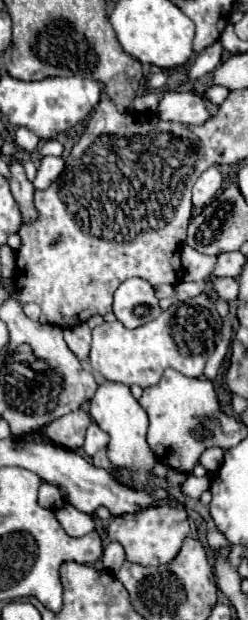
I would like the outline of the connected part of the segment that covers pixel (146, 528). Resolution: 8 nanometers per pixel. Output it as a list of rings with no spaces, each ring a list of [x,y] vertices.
[[[168,505],[148,507],[138,513],[114,517],[108,525],[108,539],[118,541],[124,547],[128,561],[136,561],[142,565],[170,563],[176,557],[176,553],[180,551],[182,541],[186,539],[188,533],[190,533],[188,515],[182,505],[178,505],[178,507],[168,507]]]

